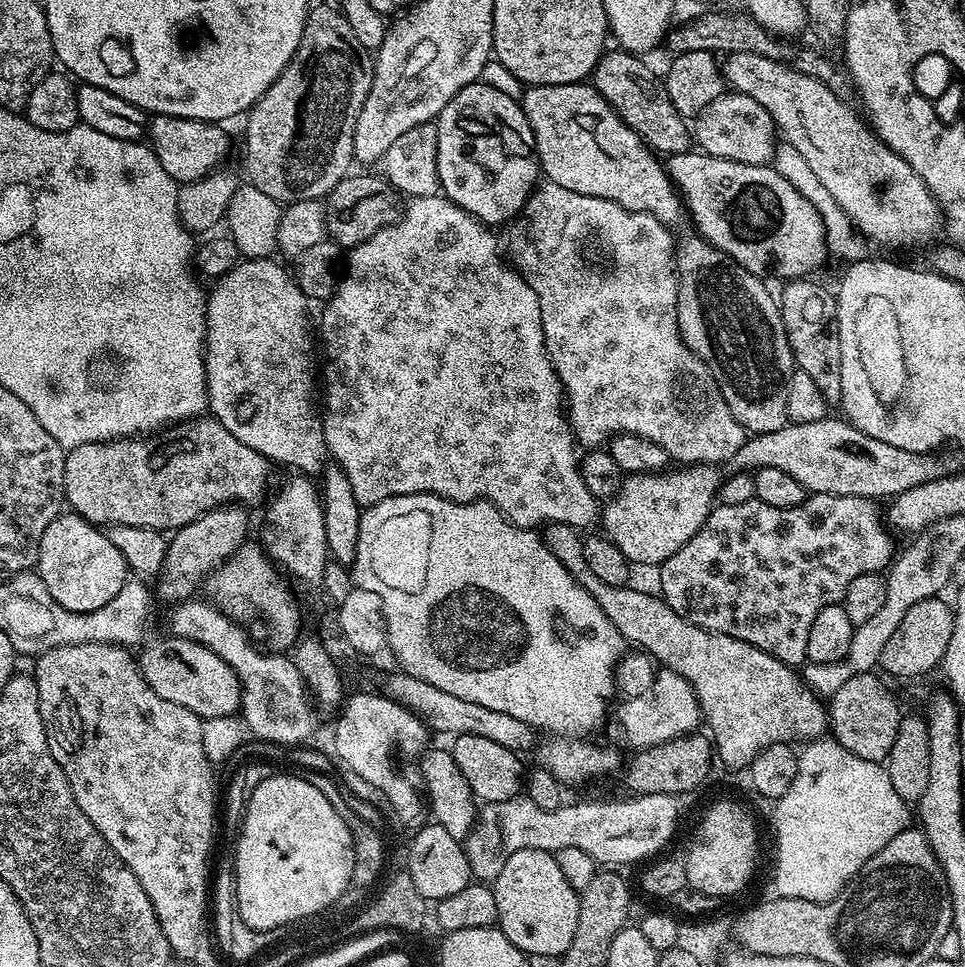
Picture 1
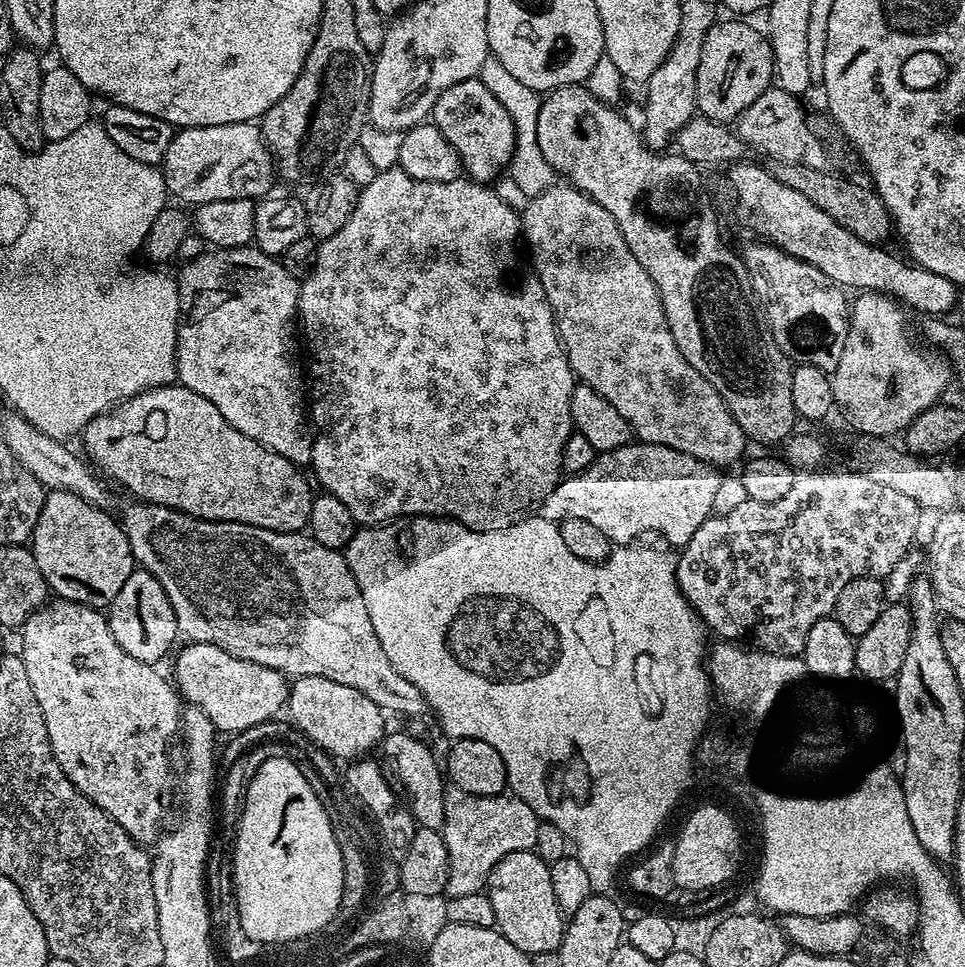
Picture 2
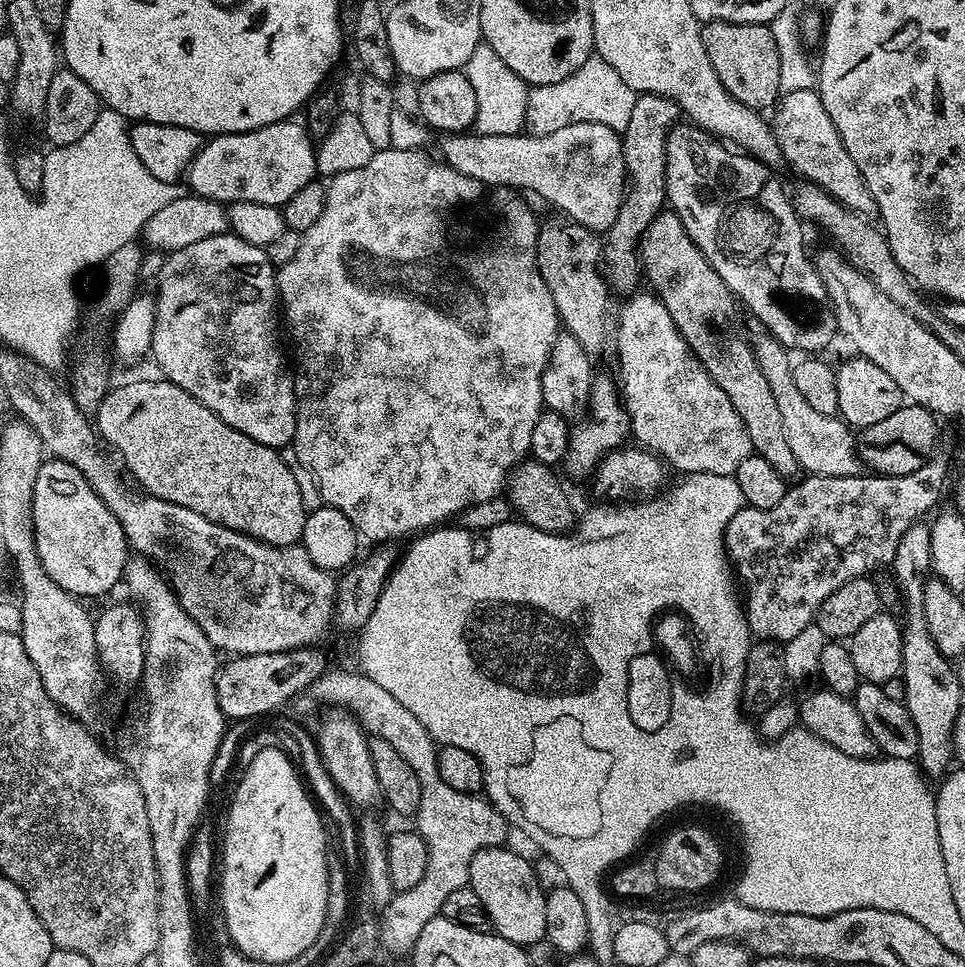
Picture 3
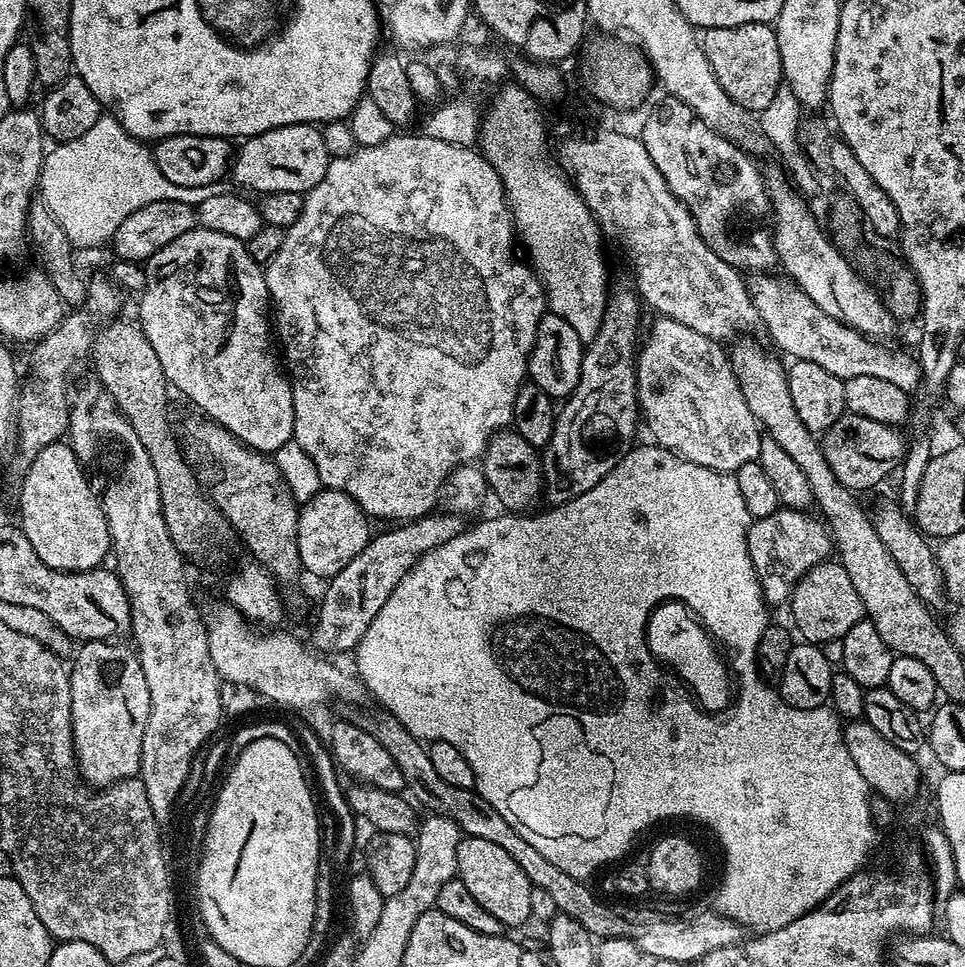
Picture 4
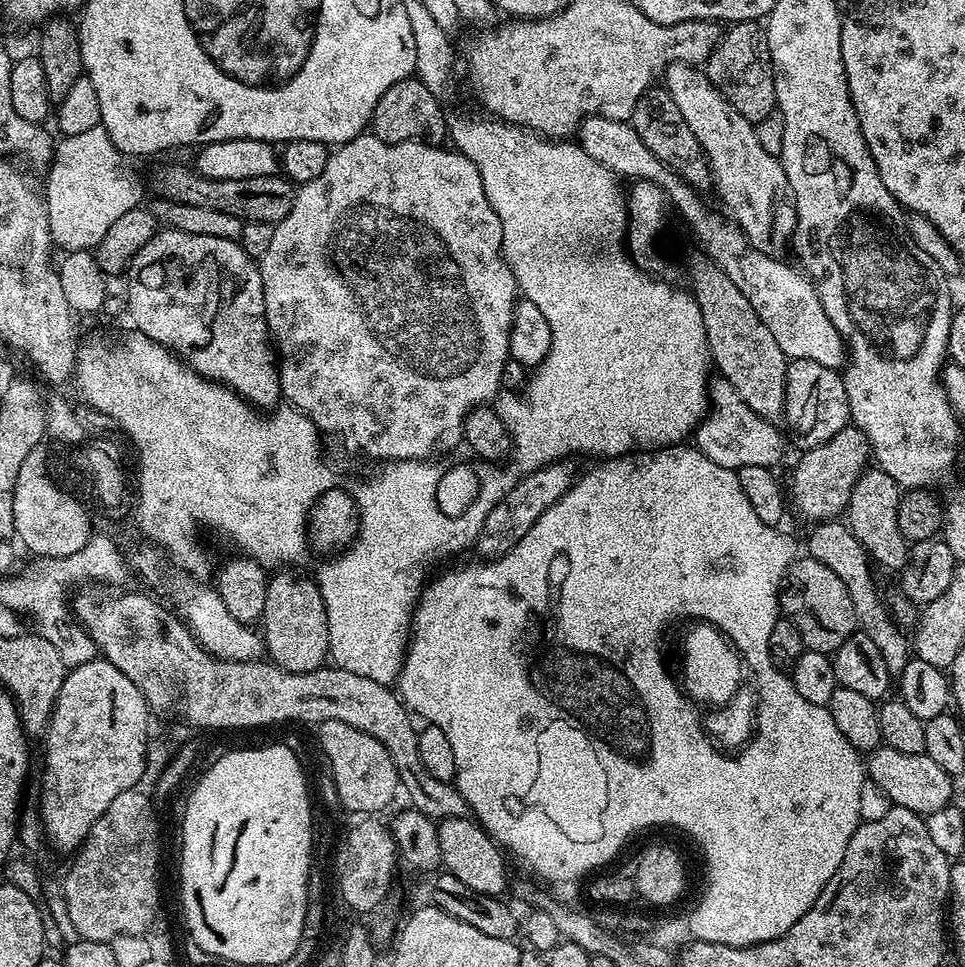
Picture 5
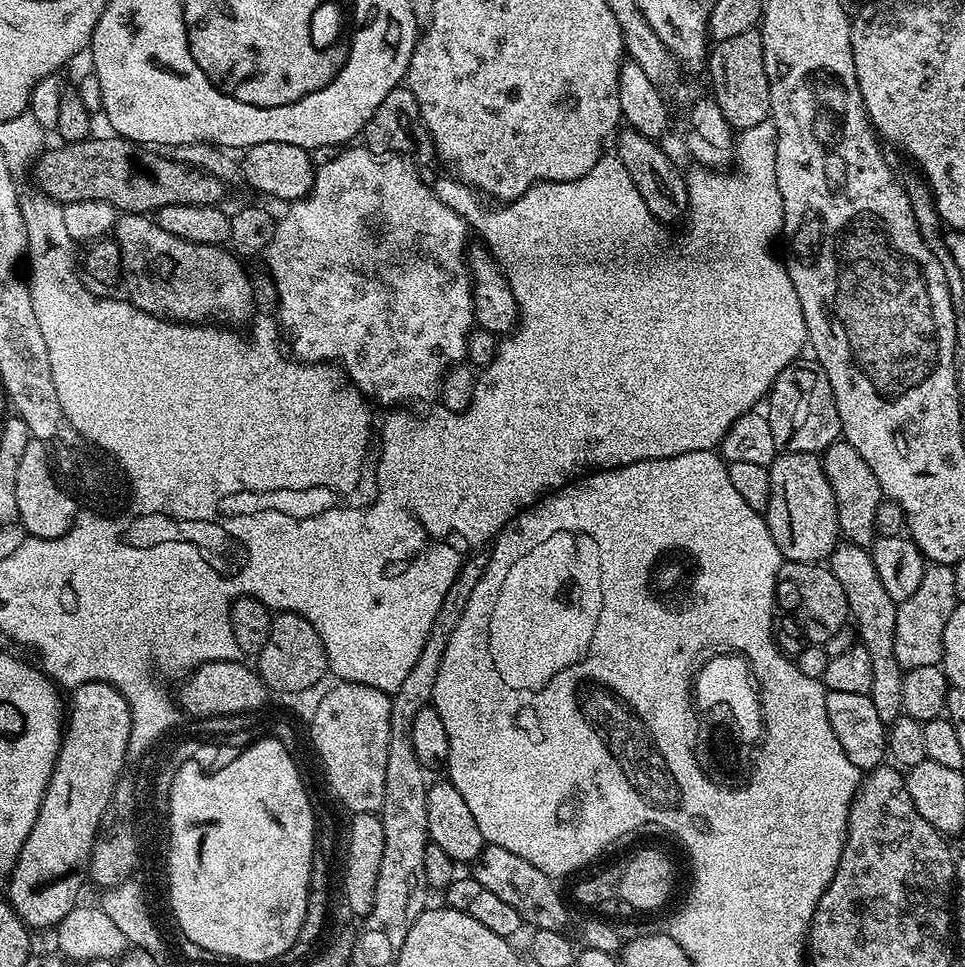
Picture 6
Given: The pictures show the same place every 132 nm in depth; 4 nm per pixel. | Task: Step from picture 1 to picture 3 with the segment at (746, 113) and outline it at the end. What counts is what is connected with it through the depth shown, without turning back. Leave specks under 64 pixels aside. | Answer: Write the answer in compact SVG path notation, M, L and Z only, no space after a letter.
M806 90L783 93L775 105L771 119L772 132L779 144L780 155L809 183L815 183L853 212L870 214L875 211L873 196L865 185L862 172L846 151L837 127L823 106L819 91Z

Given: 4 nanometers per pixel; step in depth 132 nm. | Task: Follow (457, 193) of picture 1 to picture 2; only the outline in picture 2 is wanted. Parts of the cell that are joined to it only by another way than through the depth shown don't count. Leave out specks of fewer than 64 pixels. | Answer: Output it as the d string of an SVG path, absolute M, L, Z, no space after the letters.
M479 78L447 87L435 100L431 123L460 156L463 171L478 184L488 184L509 167L516 146L512 116Z

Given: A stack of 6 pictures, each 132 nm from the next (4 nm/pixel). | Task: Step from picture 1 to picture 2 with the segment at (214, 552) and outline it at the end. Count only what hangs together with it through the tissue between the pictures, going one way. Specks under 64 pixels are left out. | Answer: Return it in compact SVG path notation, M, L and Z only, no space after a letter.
M137 567L126 578L126 586L118 590L112 603L107 605L106 615L110 634L126 654L138 658L138 662L156 666L160 659L172 648L172 643L178 640L178 629L174 618L174 606L170 606L170 598L166 598L166 590L162 590L162 582L154 578L146 569Z

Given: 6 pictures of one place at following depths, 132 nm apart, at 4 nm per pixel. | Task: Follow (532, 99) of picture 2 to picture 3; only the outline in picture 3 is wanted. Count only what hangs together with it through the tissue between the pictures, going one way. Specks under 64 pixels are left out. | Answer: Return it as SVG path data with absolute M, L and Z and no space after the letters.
M483 42L472 52L462 70L474 89L475 131L482 136L486 134L517 135L523 129L529 85L514 73L510 66L502 61L502 58L499 58L492 47Z

